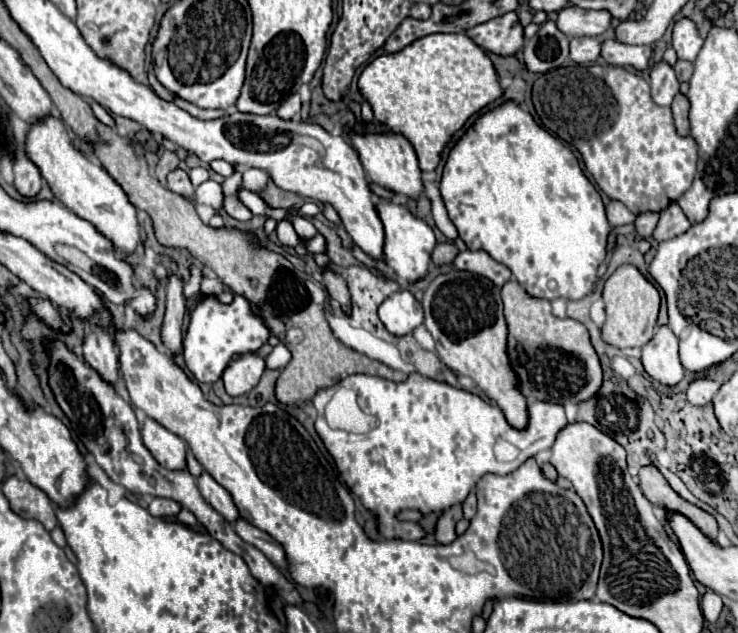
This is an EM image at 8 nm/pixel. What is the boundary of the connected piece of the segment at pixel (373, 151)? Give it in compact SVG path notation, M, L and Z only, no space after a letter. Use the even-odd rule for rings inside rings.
M350 132L350 140L358 148L360 162L366 170L366 176L374 184L378 184L394 194L408 196L408 198L418 198L422 194L422 170L418 168L418 158L416 158L412 144L404 136L392 134L392 132L358 136L358 134Z

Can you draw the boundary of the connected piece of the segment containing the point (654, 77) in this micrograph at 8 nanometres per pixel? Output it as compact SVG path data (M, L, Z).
M660 60L650 68L650 88L652 88L652 98L660 106L670 106L672 98L678 94L678 78L674 74L674 68Z

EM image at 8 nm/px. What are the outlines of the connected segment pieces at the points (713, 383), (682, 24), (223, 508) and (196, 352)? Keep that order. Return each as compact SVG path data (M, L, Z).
M696 378L688 384L688 390L686 390L688 402L694 406L704 406L710 402L710 398L714 398L718 388L720 388L720 382L714 378Z
M680 18L672 28L672 48L678 52L678 58L694 62L704 40L698 34L696 24L690 18Z
M202 472L202 476L196 480L196 484L198 484L198 490L200 490L200 494L204 496L204 500L206 500L218 514L222 514L222 518L226 518L230 524L234 524L234 522L240 518L238 508L234 506L232 496L228 494L228 490L224 490L210 474Z
M200 296L190 314L190 324L184 336L184 360L198 382L216 382L220 380L234 354L258 350L262 344L268 342L268 336L270 330L250 310L246 298L236 296L234 302L226 306L218 302L216 296Z

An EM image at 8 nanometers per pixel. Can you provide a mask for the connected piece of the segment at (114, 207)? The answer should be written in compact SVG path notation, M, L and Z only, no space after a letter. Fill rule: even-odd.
M46 116L42 122L30 128L30 134L26 138L26 154L38 166L54 196L70 212L94 224L94 228L114 244L114 250L118 250L118 254L134 254L136 248L144 244L136 206L128 200L126 192L104 168L100 168L92 158L84 156L74 146L72 136L66 132L64 122L60 118Z

